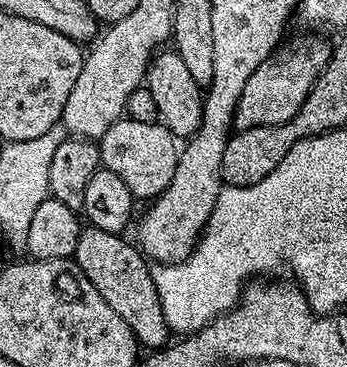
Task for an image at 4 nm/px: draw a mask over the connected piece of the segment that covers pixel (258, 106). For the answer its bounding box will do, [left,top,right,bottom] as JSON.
[233,36,330,130]

